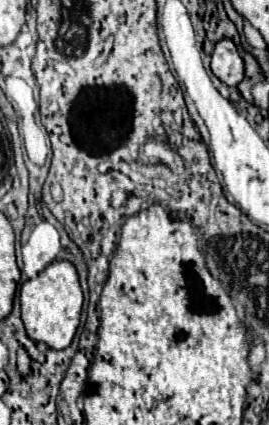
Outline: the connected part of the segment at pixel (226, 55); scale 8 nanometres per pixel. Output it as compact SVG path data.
M223 38L217 42L211 56L211 70L227 86L237 86L243 80L243 60L231 40Z

